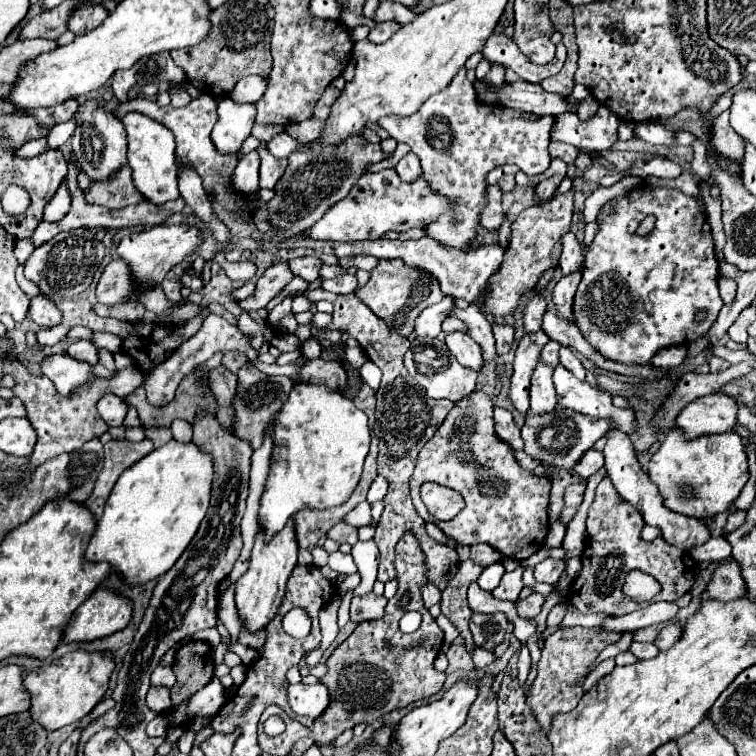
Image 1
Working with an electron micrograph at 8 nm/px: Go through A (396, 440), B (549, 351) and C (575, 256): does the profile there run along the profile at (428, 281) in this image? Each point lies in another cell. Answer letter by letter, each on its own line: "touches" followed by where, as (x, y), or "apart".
A: touches (378, 316)
B: apart
C: apart

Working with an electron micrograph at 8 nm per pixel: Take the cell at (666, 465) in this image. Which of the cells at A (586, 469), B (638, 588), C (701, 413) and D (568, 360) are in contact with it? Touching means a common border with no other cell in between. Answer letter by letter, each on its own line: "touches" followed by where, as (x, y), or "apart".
A: apart
B: apart
C: touches (700, 436)
D: apart

